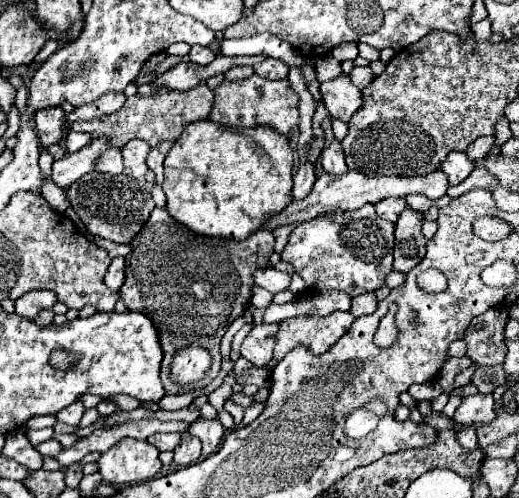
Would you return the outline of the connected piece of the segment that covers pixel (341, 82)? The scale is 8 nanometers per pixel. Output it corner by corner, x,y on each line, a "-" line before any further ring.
341,73
339,77
321,83
321,95
323,105
329,111
333,119
349,123
353,113
361,107
361,91
351,83
351,77
347,73

